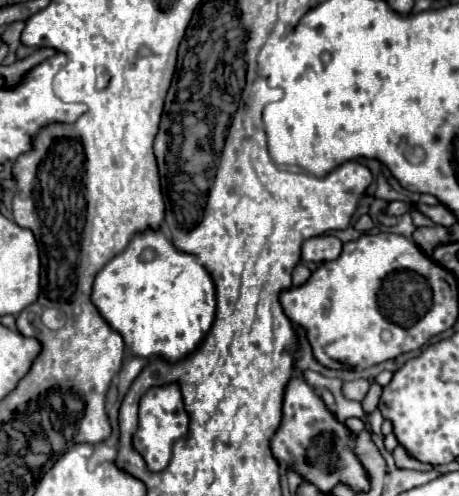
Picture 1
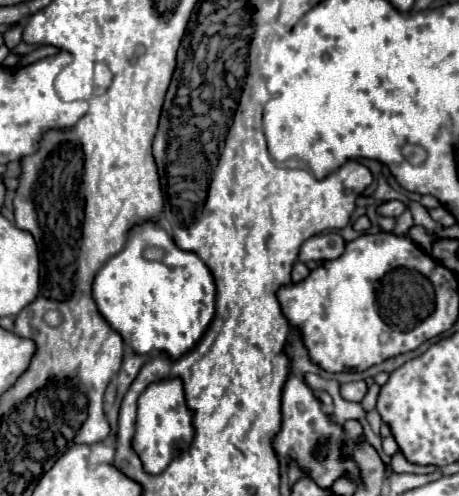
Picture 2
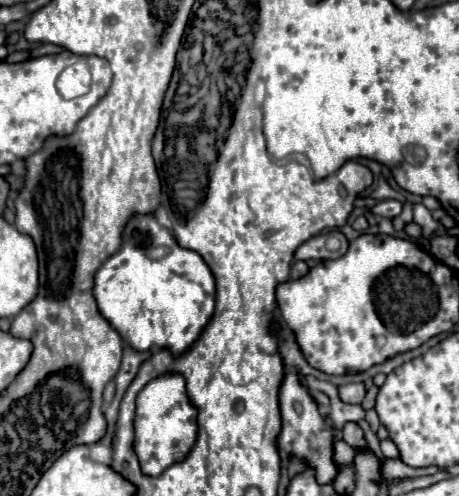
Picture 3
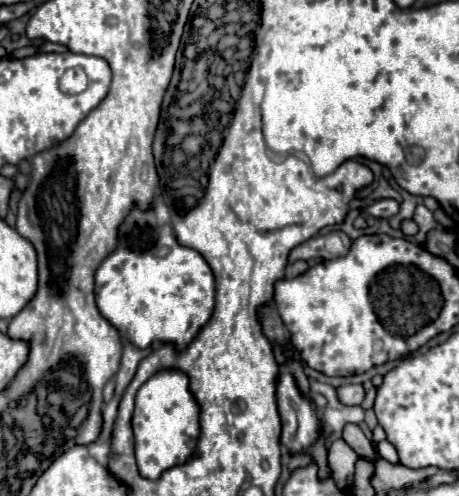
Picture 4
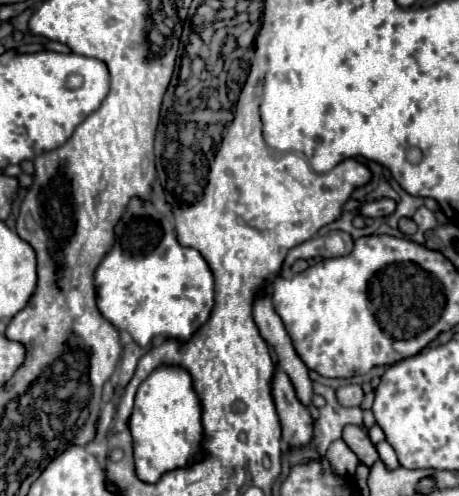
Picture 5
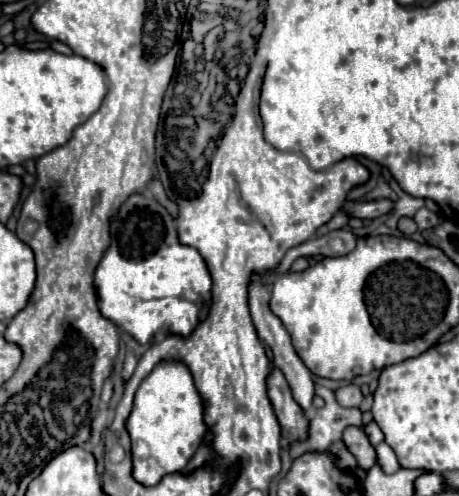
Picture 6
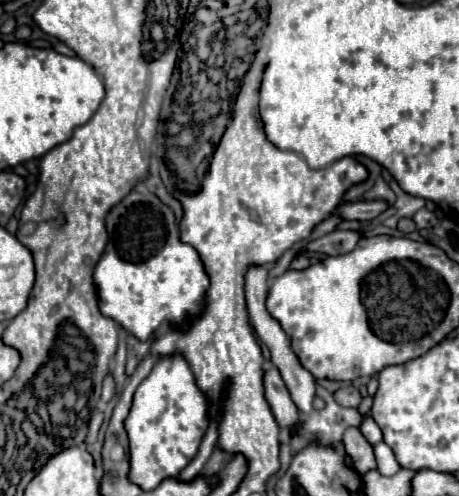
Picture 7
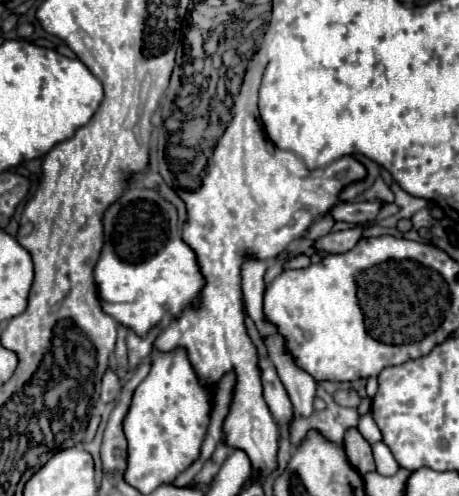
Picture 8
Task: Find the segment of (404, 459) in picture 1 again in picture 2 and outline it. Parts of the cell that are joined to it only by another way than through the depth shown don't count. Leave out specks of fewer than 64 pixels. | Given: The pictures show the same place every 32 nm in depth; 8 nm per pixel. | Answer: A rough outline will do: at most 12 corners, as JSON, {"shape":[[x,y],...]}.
{"shape":[[400,452],[388,468],[394,474],[432,474],[436,466],[408,464]]}

